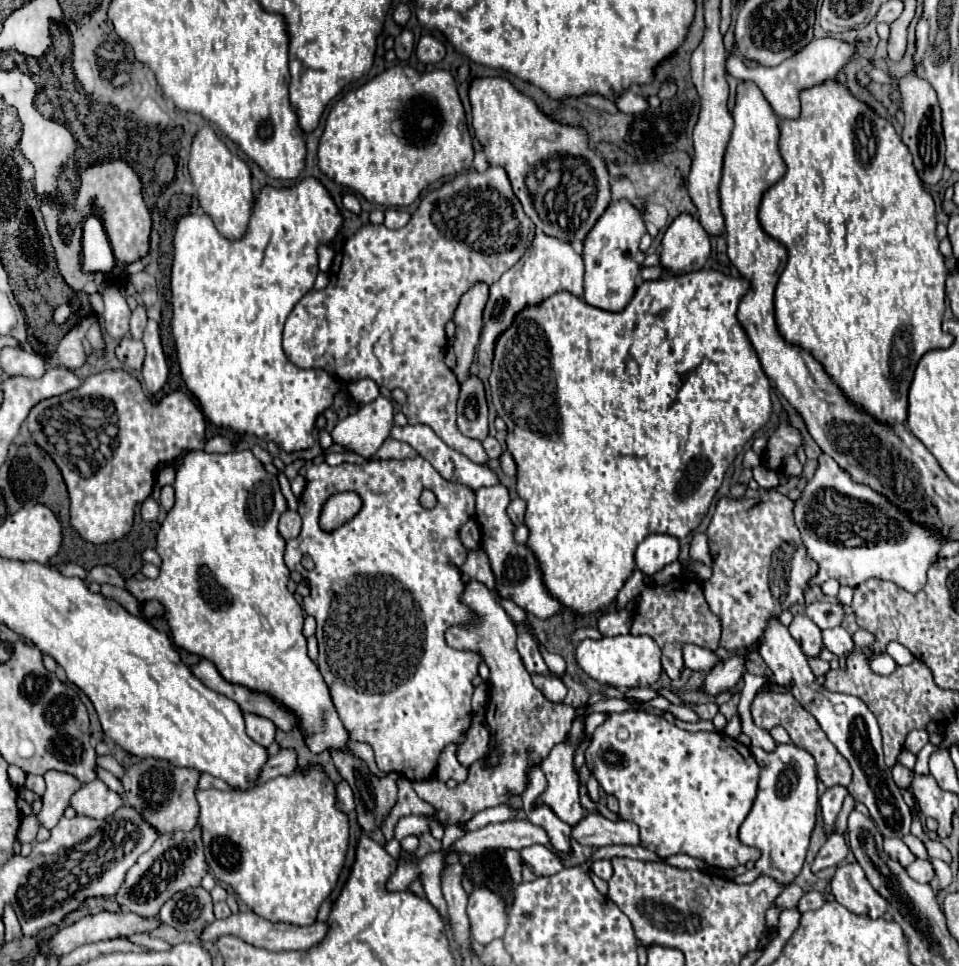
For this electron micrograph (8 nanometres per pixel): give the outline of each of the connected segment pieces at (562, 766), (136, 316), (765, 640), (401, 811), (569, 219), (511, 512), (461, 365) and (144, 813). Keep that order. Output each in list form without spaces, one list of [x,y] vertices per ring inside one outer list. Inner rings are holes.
[[[578,706],[578,718],[574,720],[574,726],[570,730],[570,738],[558,746],[554,746],[554,750],[550,750],[548,758],[544,758],[542,762],[542,772],[546,774],[546,780],[548,780],[548,786],[546,790],[538,796],[538,802],[536,804],[542,804],[542,806],[548,806],[562,822],[566,822],[568,826],[576,826],[582,818],[584,818],[584,808],[580,806],[580,800],[578,800],[578,772],[574,770],[572,766],[572,758],[574,758],[574,750],[576,746],[582,742],[584,738],[584,718],[582,718],[582,710],[584,706]]]
[[[138,306],[132,312],[132,320],[130,320],[130,334],[132,334],[132,338],[140,340],[142,334],[144,334],[144,328],[146,328],[146,308]]]
[[[778,618],[768,620],[764,636],[758,646],[758,654],[772,670],[774,682],[788,686],[792,690],[794,698],[818,720],[818,724],[822,726],[822,730],[826,732],[830,742],[850,762],[850,766],[854,770],[854,778],[846,788],[858,802],[862,802],[870,810],[870,816],[876,822],[882,836],[904,838],[906,834],[910,834],[912,816],[902,798],[902,792],[896,788],[896,784],[892,780],[890,768],[884,764],[880,728],[878,728],[876,716],[868,710],[868,706],[856,696],[830,692],[830,690],[824,690],[822,686],[818,686],[816,678],[808,666],[808,658],[802,654],[802,648],[798,646],[798,642],[794,642],[788,628]]]
[[[398,778],[398,802],[396,802],[390,818],[382,826],[384,836],[392,836],[396,822],[402,816],[410,816],[410,814],[430,814],[430,816],[434,816],[436,808],[430,806],[428,802],[422,802],[418,798],[418,794],[414,794],[414,788],[406,778]]]
[[[506,78],[474,80],[470,86],[470,104],[476,140],[482,144],[490,166],[502,166],[508,172],[514,194],[528,218],[536,224],[536,230],[564,242],[584,242],[586,234],[612,202],[608,170],[602,156],[588,148],[586,134],[574,126],[550,122],[550,118],[534,106],[534,100],[518,94]],[[550,158],[560,166],[560,180],[554,182],[552,190],[542,188],[538,194],[530,194],[524,182],[526,175]]]
[[[514,498],[514,500],[510,500],[506,512],[508,512],[508,518],[512,520],[512,524],[520,526],[522,518],[524,518],[524,512],[526,512],[526,502],[522,498]]]
[[[472,286],[462,296],[462,302],[458,304],[458,310],[454,314],[456,336],[450,344],[458,358],[454,374],[458,376],[460,382],[466,380],[472,366],[478,336],[482,330],[482,306],[486,304],[486,294],[488,294],[488,286]]]
[[[146,758],[126,770],[122,776],[126,804],[132,806],[158,834],[172,834],[176,830],[190,832],[198,824],[198,802],[196,802],[196,784],[200,772],[196,770],[178,770],[170,762],[156,758]]]

